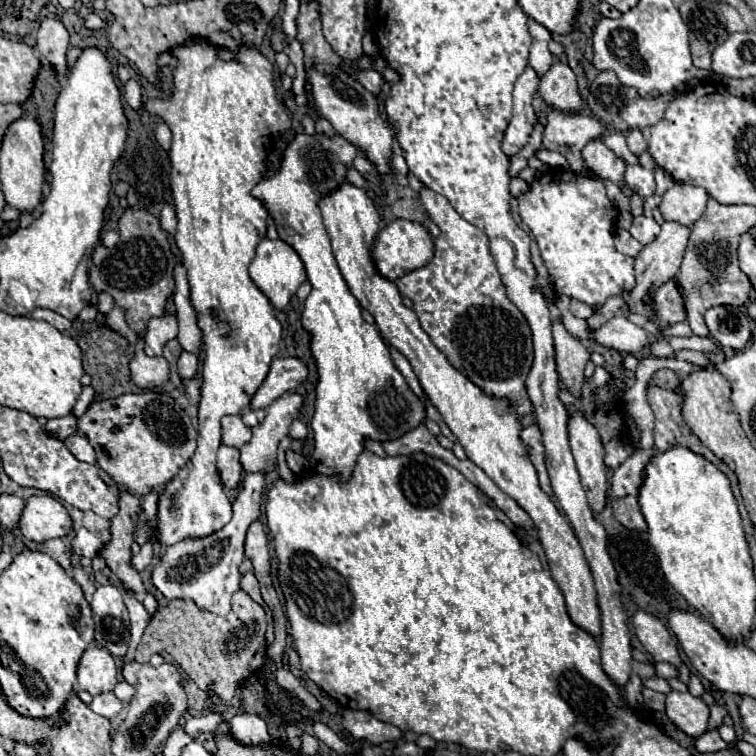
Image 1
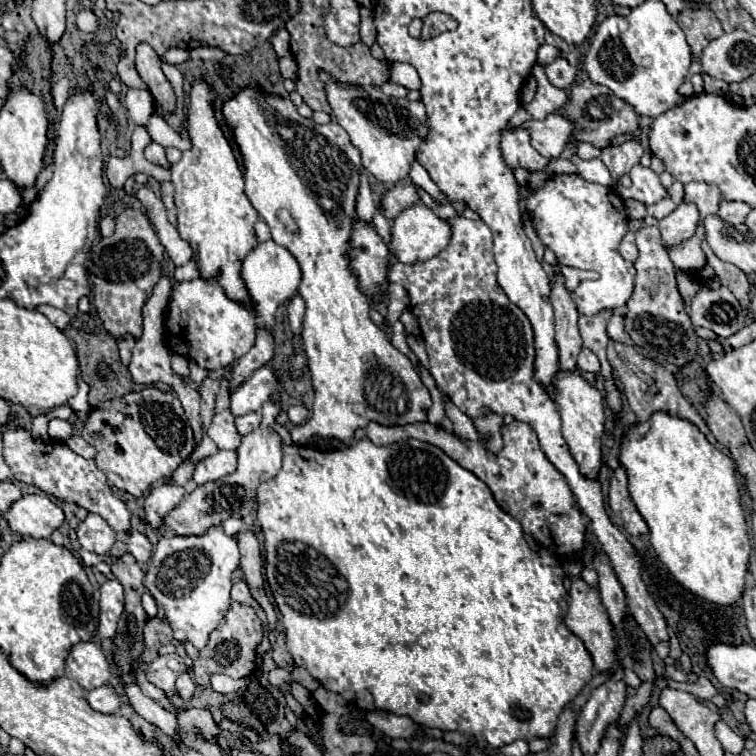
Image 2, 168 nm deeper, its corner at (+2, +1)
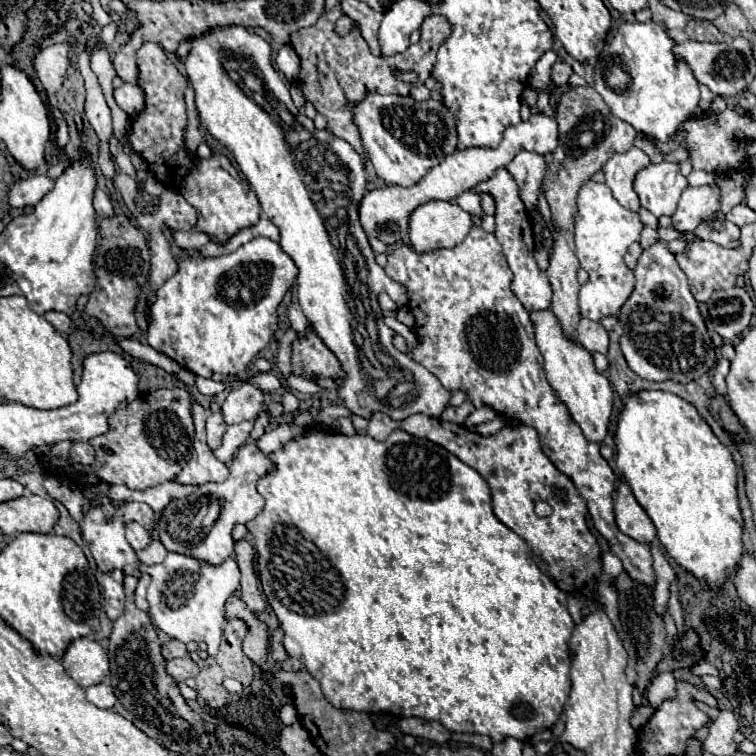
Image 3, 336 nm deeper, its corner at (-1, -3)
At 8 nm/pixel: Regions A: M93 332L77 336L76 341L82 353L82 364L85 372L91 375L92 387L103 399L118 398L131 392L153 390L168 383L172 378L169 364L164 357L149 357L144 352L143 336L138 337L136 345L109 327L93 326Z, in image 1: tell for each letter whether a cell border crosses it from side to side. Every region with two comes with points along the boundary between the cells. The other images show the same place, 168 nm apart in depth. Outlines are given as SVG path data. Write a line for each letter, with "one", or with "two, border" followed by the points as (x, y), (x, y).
A: two, border (136, 345), (134, 355), (130, 359), (129, 370), (131, 379), (141, 388)

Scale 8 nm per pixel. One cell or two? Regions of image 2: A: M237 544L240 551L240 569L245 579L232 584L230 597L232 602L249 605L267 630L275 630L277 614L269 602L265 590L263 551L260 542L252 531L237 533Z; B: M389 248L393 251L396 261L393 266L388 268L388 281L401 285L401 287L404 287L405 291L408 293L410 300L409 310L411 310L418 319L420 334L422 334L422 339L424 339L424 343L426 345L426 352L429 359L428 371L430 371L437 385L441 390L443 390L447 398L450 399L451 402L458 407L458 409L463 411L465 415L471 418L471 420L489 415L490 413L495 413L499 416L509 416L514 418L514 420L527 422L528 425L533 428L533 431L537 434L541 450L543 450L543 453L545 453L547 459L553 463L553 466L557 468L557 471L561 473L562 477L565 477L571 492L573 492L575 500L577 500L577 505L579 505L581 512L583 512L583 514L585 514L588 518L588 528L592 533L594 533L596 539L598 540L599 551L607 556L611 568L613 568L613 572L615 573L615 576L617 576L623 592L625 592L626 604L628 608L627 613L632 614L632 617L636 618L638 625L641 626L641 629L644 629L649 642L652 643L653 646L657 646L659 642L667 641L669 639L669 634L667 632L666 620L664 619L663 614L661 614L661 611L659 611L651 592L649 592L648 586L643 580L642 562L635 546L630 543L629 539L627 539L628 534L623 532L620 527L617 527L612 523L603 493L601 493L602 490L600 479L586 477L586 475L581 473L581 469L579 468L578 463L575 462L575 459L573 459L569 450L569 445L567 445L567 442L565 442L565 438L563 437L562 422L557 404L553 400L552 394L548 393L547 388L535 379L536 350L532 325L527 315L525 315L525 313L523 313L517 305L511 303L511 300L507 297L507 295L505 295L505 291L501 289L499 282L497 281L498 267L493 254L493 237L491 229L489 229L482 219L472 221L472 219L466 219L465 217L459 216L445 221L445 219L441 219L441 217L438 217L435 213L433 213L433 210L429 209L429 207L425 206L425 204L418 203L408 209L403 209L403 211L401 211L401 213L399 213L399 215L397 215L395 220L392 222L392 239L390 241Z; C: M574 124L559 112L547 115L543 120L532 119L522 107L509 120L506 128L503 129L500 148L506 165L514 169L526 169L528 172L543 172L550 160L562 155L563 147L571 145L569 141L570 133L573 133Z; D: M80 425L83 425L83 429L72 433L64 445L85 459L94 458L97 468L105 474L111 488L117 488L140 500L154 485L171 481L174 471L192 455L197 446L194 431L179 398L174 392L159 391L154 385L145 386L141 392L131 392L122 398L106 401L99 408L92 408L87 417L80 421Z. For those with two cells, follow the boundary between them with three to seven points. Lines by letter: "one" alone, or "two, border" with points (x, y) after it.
A: two, border (244, 579), (250, 595), (262, 608), (266, 622)
B: two, border (448, 221), (451, 227), (450, 239), (436, 254), (411, 264), (396, 260)
C: two, border (531, 119), (526, 120), (520, 126), (528, 133), (530, 144), (549, 160)
D: two, border (78, 431), (96, 451), (94, 458)

